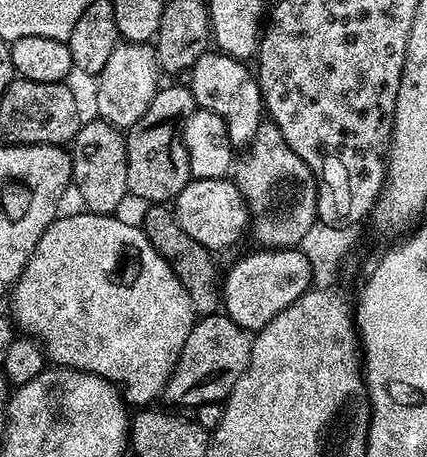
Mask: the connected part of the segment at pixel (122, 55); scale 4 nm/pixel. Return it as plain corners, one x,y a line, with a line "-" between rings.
122,41
114,48
107,64
104,65
97,82
96,117
118,128
128,128
138,122
151,108
151,100
159,89
159,67
157,52
152,45
144,42

